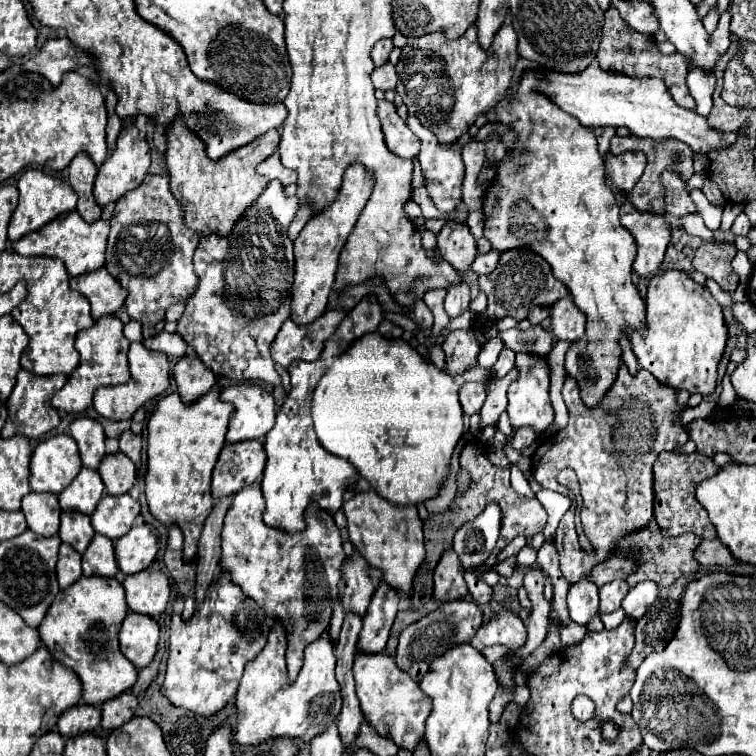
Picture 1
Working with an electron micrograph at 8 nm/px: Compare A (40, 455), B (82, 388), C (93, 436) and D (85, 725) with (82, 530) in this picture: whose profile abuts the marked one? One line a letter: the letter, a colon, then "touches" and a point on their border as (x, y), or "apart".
A: apart
B: apart
C: apart
D: apart

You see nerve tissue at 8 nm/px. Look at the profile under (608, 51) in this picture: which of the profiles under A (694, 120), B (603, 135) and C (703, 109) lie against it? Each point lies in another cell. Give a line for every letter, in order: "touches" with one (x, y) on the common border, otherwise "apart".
A: touches (646, 77)
B: apart
C: touches (689, 90)

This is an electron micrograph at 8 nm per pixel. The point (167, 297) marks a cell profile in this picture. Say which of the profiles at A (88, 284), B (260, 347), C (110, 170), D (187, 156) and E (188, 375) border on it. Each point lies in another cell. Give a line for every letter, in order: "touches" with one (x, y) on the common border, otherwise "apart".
A: touches (119, 281)
B: touches (194, 270)
C: touches (133, 188)
D: touches (182, 207)
E: apart

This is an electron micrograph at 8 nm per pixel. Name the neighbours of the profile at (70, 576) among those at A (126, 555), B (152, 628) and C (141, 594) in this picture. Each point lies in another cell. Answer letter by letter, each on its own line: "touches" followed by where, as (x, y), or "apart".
A: apart
B: apart
C: apart

